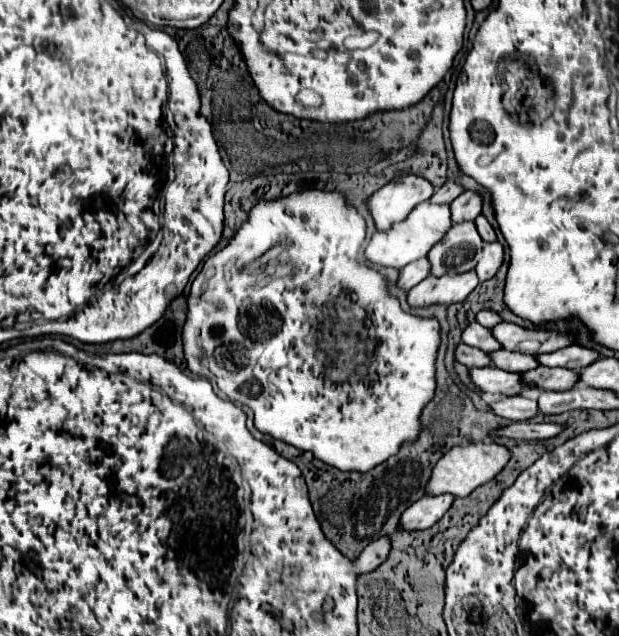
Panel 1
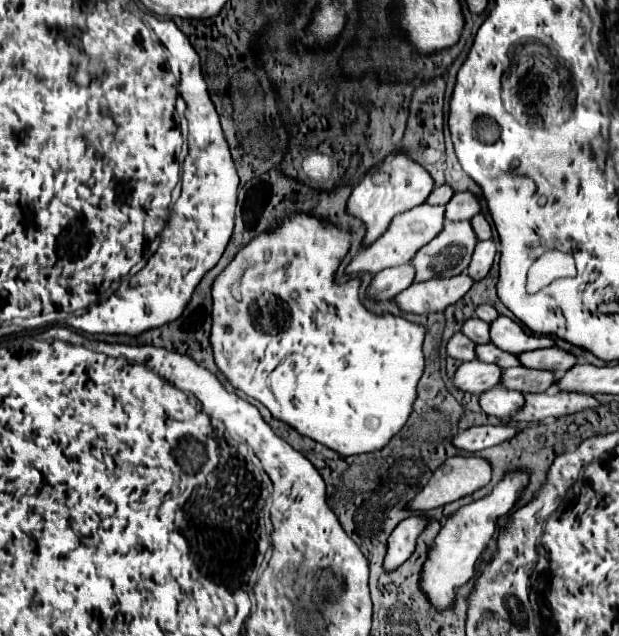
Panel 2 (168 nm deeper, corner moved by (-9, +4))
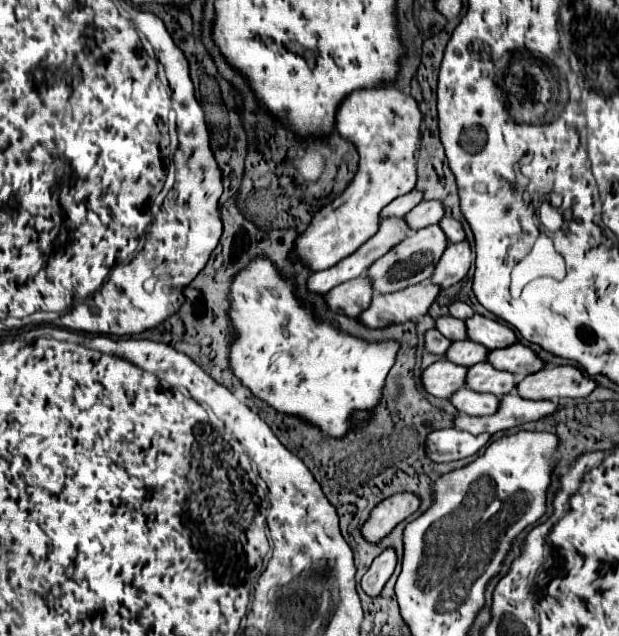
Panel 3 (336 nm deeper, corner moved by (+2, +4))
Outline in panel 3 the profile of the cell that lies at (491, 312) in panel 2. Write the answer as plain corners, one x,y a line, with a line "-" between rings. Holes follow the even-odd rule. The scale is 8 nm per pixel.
454,302
454,304
450,306
450,316
460,318
460,320
468,320
468,318
474,316
474,310
472,310
466,302

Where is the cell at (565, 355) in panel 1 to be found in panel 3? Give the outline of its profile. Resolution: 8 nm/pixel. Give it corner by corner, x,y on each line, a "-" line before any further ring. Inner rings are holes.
514,344
508,348
492,350
488,354
488,362
498,370
508,370
508,372
516,374
518,378
534,374
546,366
546,362
542,358
538,358
538,354
532,352
524,344

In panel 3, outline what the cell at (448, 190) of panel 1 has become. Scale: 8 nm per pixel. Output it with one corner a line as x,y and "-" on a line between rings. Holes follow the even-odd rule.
412,190
410,194
404,194
400,198
396,198
392,204
388,204
384,210
382,210
382,218
386,216
406,216
416,204
420,204
424,200
424,194
420,190

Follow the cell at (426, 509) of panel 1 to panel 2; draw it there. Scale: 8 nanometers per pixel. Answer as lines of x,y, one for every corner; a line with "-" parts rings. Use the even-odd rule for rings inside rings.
409,516
393,530
387,542
387,556
383,562
383,568
387,572
397,570
405,560
409,560
415,550
415,540
423,532
425,524
427,520
423,516

